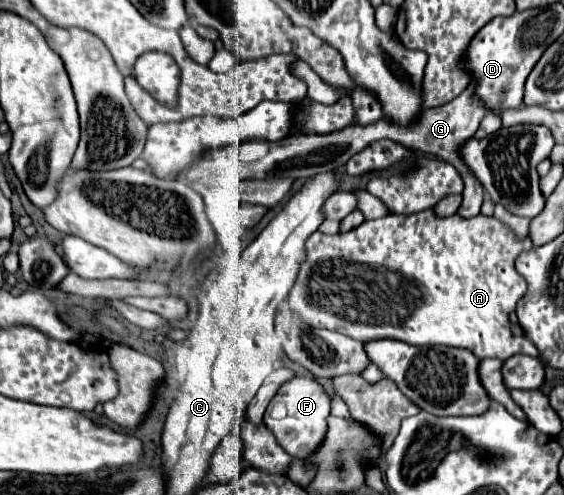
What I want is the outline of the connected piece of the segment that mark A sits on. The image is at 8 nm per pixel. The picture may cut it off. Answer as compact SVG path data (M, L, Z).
M424 210L418 214L388 214L376 220L364 220L358 228L352 228L350 232L344 234L322 234L322 232L314 232L310 236L310 240L306 242L308 248L308 258L300 268L298 280L294 284L294 288L290 290L290 298L288 298L288 306L308 324L314 328L328 328L328 330L336 330L342 332L354 340L360 342L368 342L368 340L378 340L378 338L394 338L394 340L402 340L406 344L412 346L436 346L436 344L444 344L444 346L454 346L454 348L466 348L470 350L476 358L498 358L498 360L506 360L514 354L528 354L528 356L536 356L538 358L538 350L534 348L534 344L530 344L530 340L526 340L526 336L514 336L510 332L510 312L516 310L518 300L526 294L526 278L522 278L516 272L516 258L522 252L528 252L534 248L532 240L528 236L518 238L504 222L500 222L494 216L474 216L474 218L462 218L458 214L454 216L436 216L432 210Z

